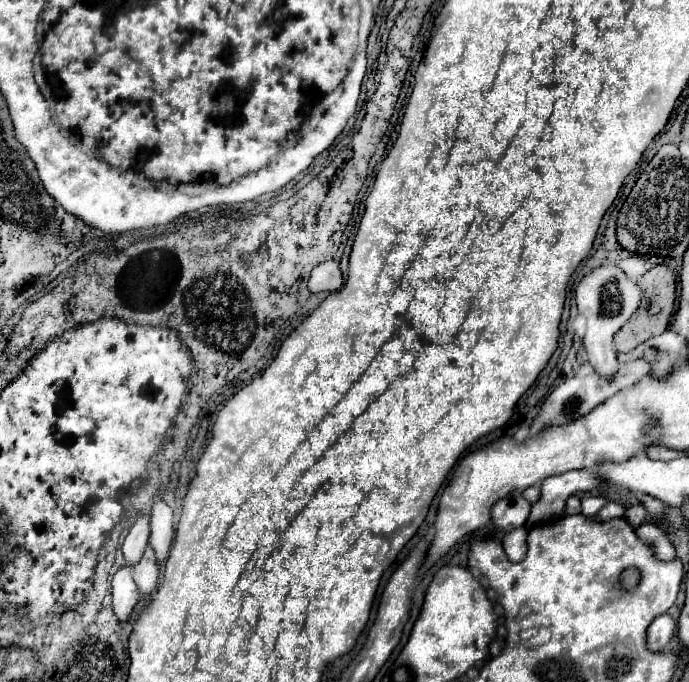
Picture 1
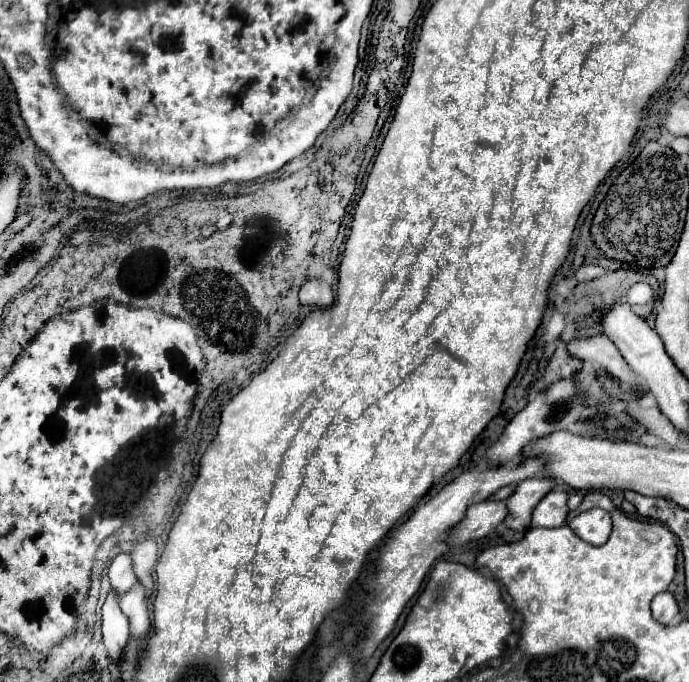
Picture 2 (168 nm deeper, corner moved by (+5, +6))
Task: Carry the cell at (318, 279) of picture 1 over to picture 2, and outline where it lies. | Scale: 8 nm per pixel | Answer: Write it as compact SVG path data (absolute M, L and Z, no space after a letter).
M308 278L300 288L300 302L302 304L314 304L314 306L326 308L332 304L332 300L334 300L332 288L322 278Z

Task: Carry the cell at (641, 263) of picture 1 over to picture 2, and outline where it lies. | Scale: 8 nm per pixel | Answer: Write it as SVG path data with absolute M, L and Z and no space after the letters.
M588 264L581 266L575 272L575 278L580 283L587 283L595 278L600 277L603 274L604 274L604 268L595 264Z

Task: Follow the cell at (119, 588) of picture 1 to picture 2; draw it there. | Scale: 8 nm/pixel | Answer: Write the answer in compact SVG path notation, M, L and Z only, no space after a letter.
M110 590L102 606L102 636L104 636L104 646L110 652L110 658L118 660L122 650L126 648L130 630L128 630L128 618L120 610L118 594L114 594L114 590Z

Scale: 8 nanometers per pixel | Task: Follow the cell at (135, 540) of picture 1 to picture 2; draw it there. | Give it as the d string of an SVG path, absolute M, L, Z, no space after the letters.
M120 552L112 560L112 564L108 568L108 576L110 576L112 588L116 592L120 592L120 594L124 594L136 582L134 570L132 570L132 556L130 556L130 552Z

